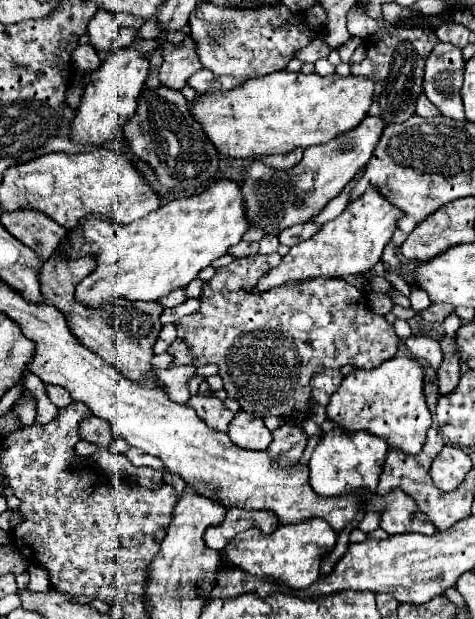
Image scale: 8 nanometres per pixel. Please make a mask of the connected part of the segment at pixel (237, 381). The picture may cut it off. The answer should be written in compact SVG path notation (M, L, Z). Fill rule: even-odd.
M254 254L238 258L230 266L216 270L216 274L202 288L198 312L176 322L178 340L168 350L174 356L174 366L218 364L218 374L224 380L228 396L236 398L242 410L266 418L268 414L288 416L306 412L310 406L310 378L314 372L342 368L346 364L356 368L376 368L384 360L396 356L400 338L396 336L394 326L386 322L386 316L370 310L366 292L360 292L346 280L326 276L304 282L288 282L268 292L252 290L272 266L276 266L276 254Z

